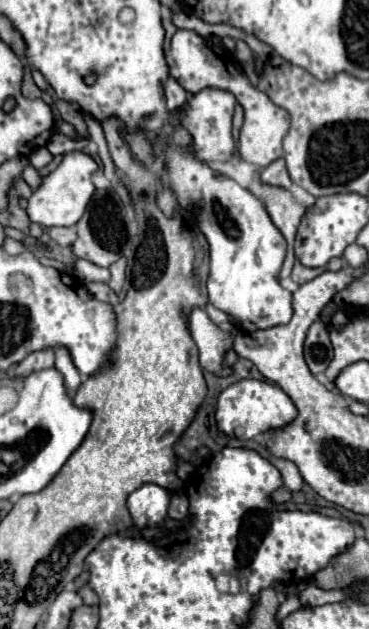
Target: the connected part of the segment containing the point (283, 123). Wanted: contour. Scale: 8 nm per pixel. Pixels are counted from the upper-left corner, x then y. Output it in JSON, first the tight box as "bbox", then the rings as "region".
{"bbox":[165,31,291,167],"region":[[[175,31],[173,39],[171,39],[171,47],[165,55],[167,59],[167,67],[169,67],[169,75],[173,79],[179,81],[179,85],[189,91],[189,93],[197,93],[199,89],[223,89],[235,95],[237,103],[241,103],[243,111],[245,111],[245,121],[243,127],[239,131],[239,155],[243,161],[267,167],[271,161],[279,159],[283,155],[283,139],[287,135],[291,117],[289,113],[275,105],[263,91],[259,91],[249,77],[231,61],[231,71],[227,67],[227,63],[221,59],[221,53],[225,51],[217,45],[213,45],[209,39],[201,37],[195,31]]]}

